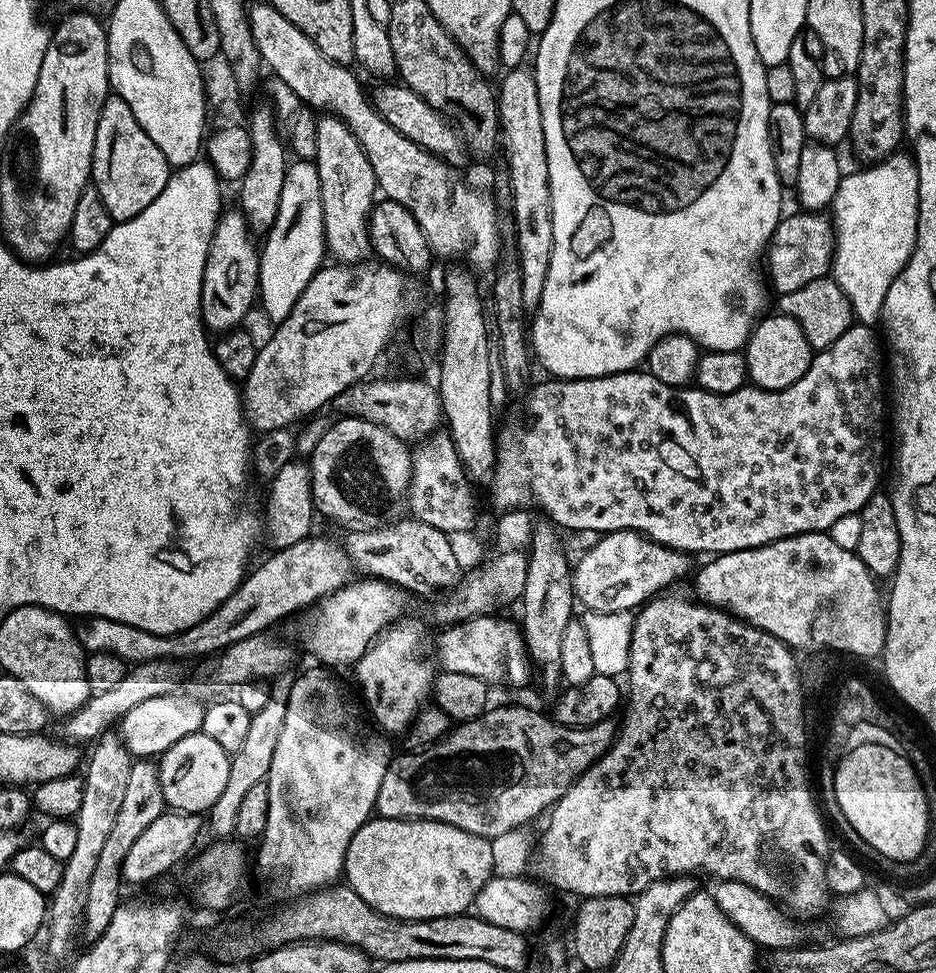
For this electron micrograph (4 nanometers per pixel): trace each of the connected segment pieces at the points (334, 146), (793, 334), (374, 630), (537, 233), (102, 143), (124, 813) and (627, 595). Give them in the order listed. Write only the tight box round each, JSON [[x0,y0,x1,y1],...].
[[314,114,378,264],[743,314,814,392],[299,578,406,665],[498,66,552,306],[90,95,169,221],[82,758,166,941],[572,532,689,612]]

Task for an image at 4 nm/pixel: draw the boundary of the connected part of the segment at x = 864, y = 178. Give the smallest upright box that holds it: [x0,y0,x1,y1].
[830,150,919,326]

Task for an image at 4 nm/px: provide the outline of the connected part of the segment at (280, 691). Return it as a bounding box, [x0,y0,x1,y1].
[206,671,294,838]

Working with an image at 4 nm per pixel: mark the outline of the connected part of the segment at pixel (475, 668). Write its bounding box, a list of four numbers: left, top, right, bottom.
[434,614,530,684]

